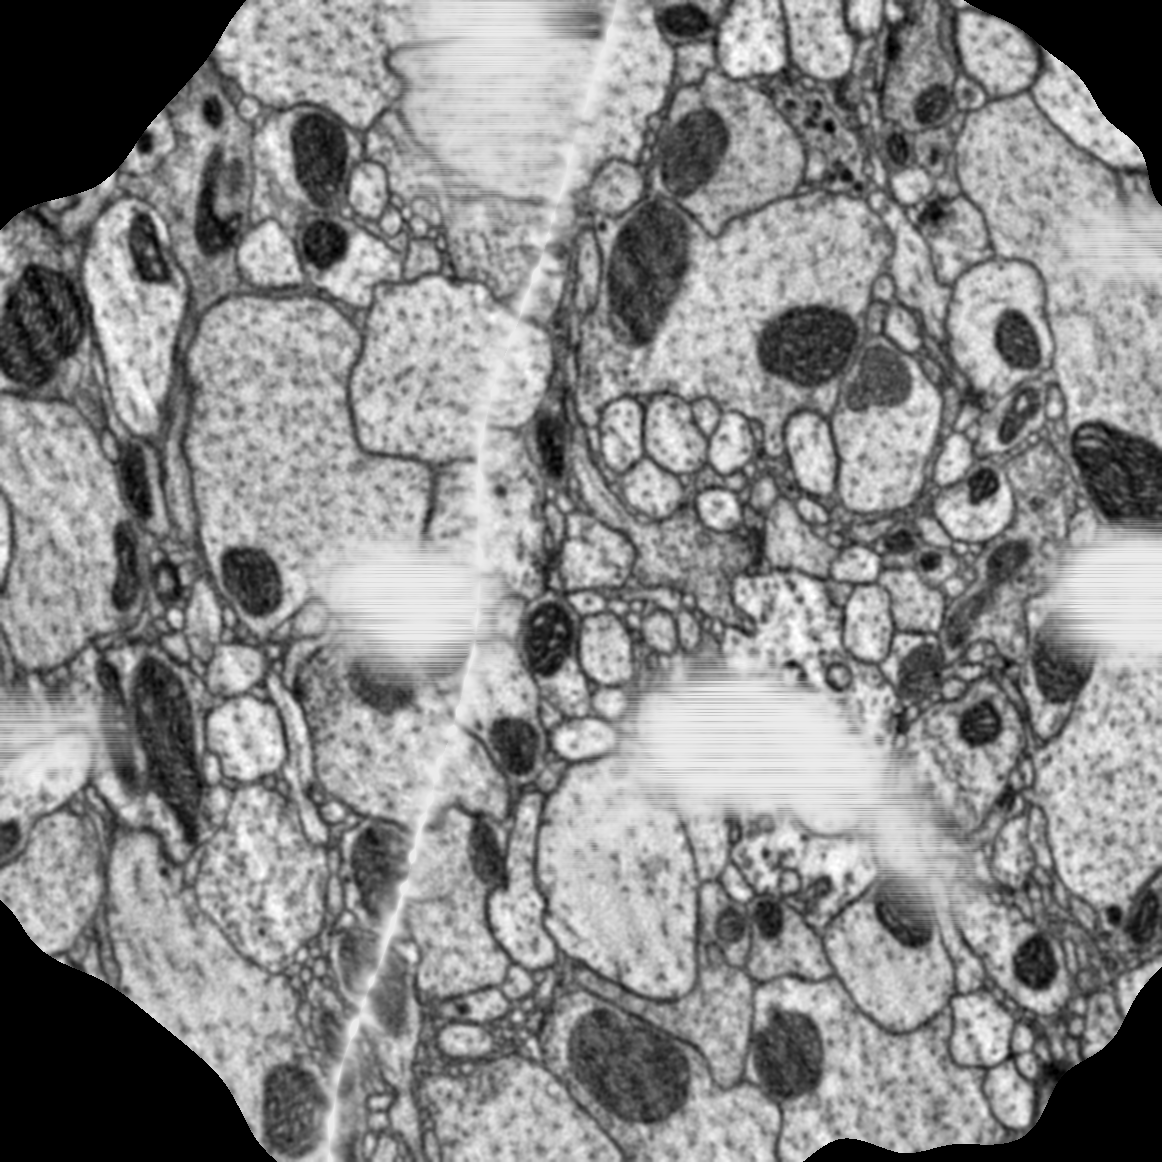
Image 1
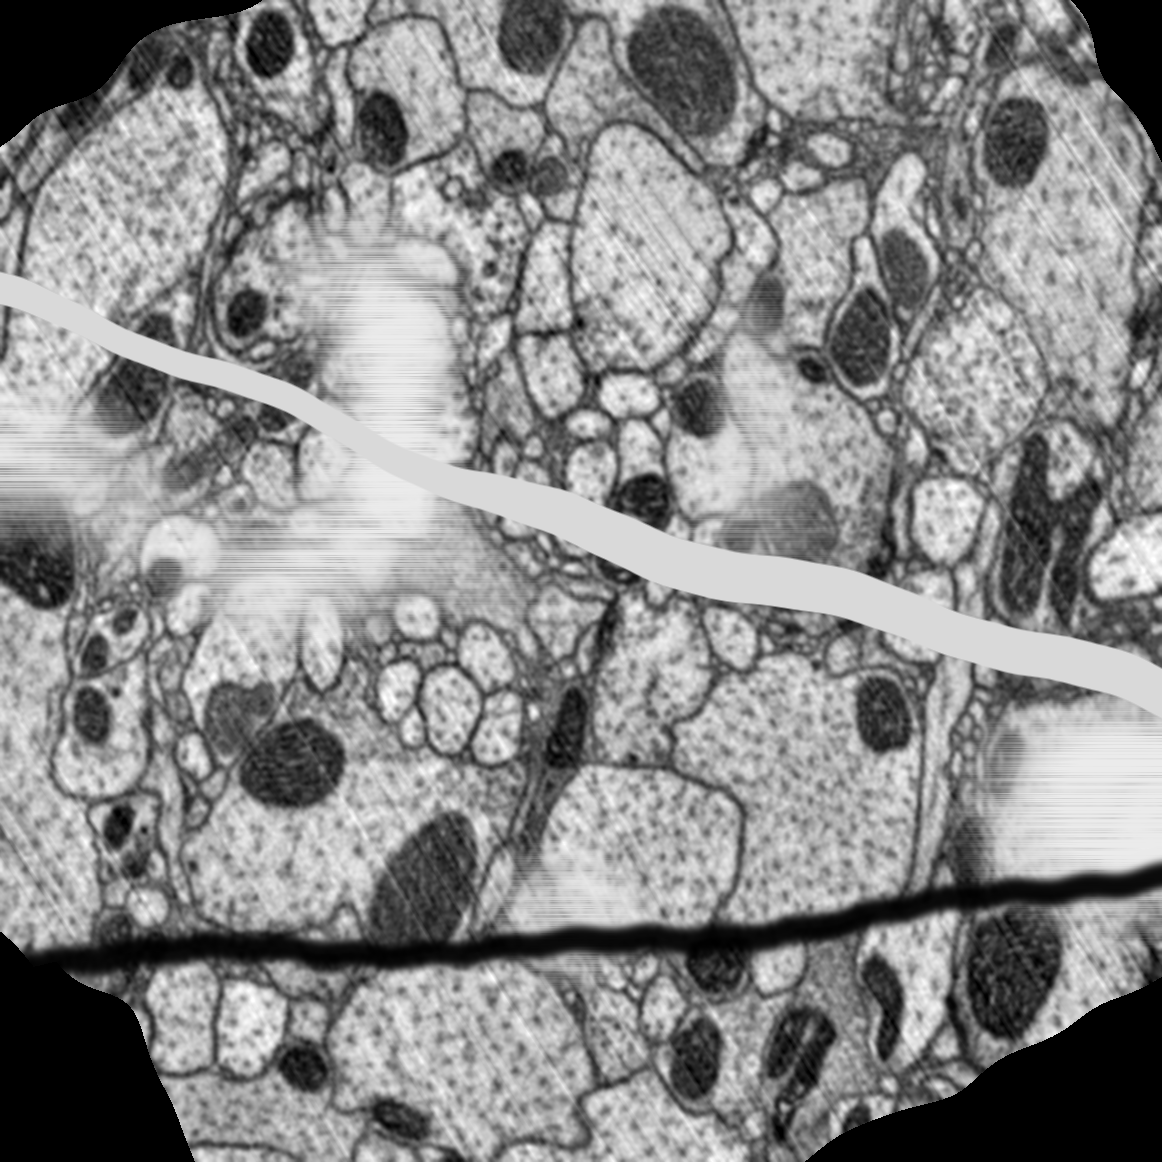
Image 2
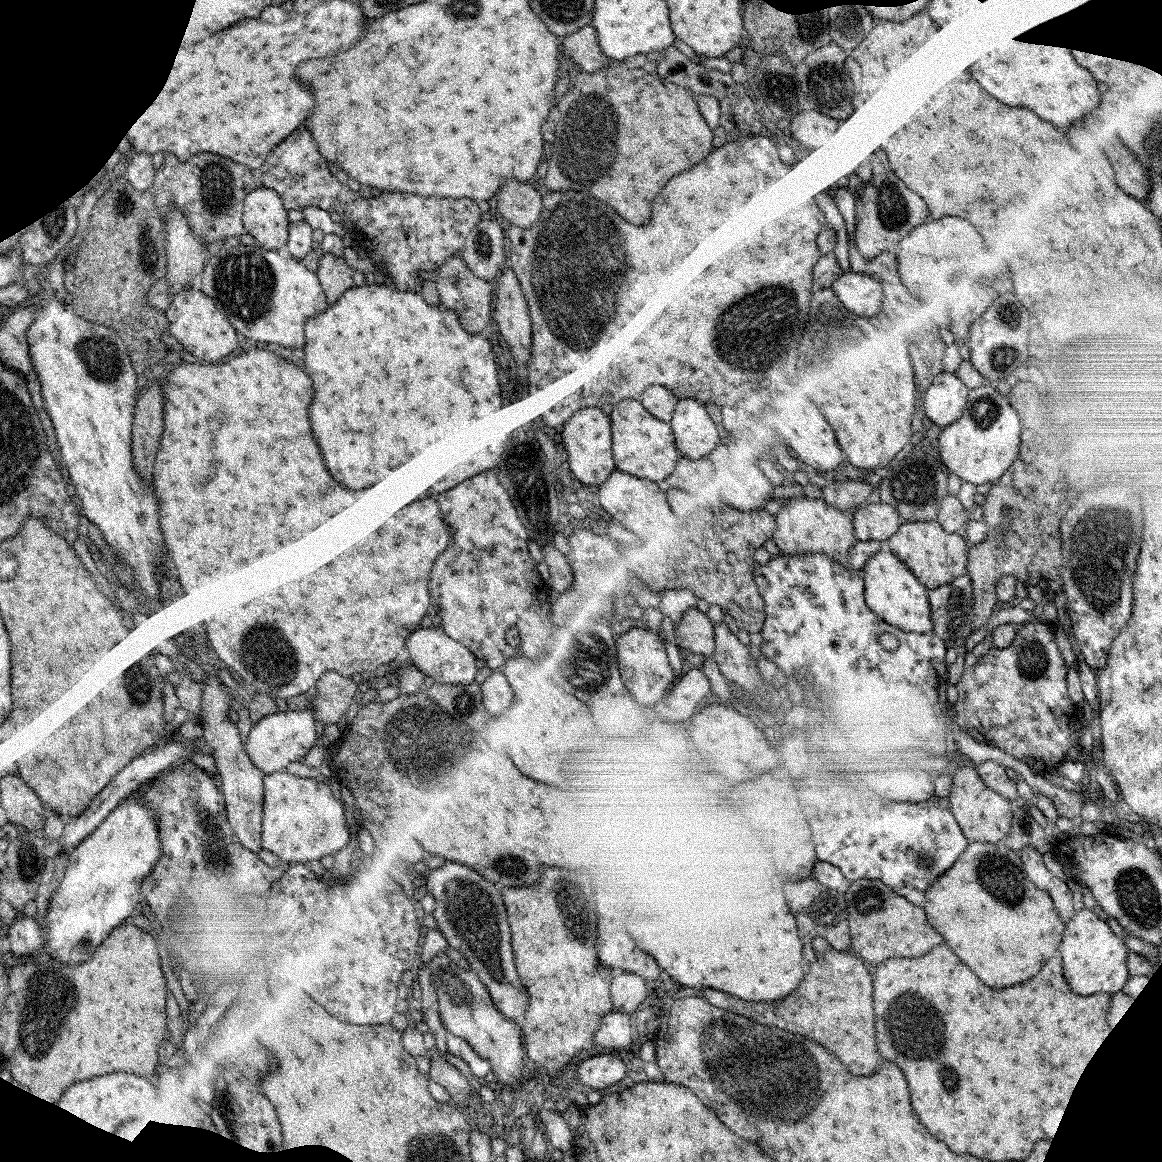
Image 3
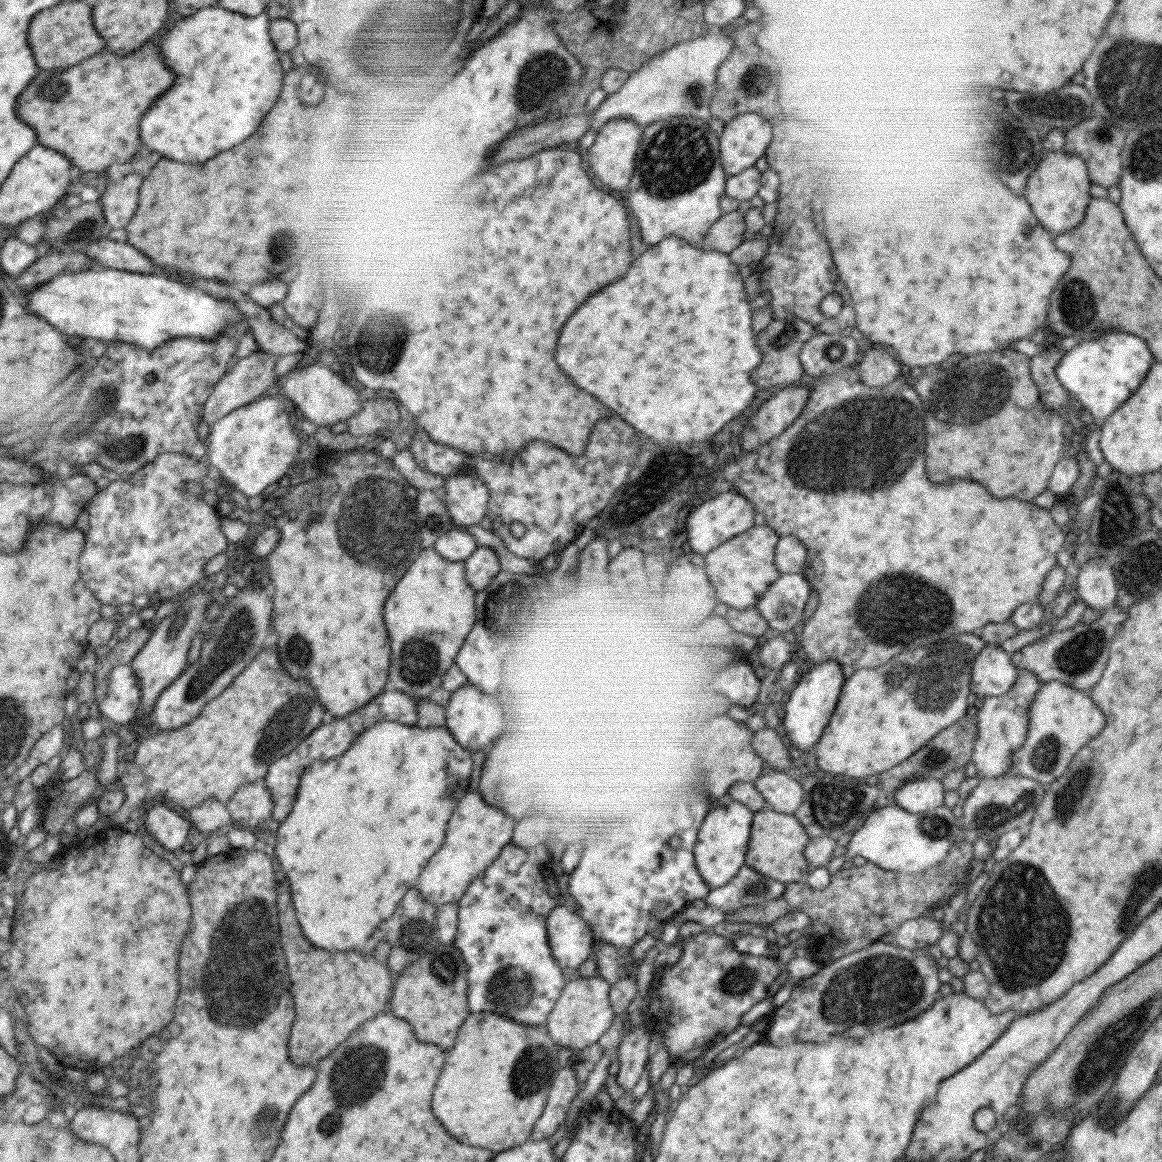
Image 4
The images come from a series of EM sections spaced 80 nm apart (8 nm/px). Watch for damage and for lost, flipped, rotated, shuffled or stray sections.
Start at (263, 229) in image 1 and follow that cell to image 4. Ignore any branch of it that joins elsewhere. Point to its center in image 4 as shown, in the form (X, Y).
(611, 159)

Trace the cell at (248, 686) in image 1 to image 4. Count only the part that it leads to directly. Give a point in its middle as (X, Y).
(324, 399)

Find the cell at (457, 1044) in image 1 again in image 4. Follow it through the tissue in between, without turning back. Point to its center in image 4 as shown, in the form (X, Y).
(171, 831)

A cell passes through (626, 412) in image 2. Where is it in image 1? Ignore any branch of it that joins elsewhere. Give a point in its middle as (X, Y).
(574, 741)

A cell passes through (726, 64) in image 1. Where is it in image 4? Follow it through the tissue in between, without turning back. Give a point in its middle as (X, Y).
(1101, 373)

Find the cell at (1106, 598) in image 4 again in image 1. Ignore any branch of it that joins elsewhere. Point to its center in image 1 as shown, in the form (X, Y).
(910, 187)

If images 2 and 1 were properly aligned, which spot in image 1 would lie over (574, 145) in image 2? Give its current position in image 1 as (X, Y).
(719, 964)

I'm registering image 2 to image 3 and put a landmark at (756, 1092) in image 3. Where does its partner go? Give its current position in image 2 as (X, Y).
(694, 47)

